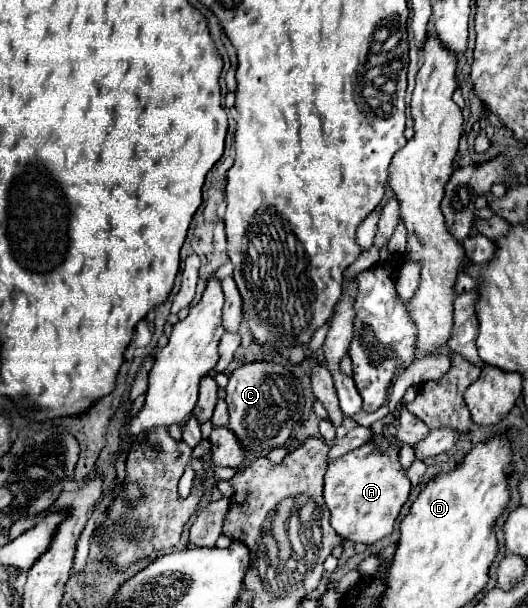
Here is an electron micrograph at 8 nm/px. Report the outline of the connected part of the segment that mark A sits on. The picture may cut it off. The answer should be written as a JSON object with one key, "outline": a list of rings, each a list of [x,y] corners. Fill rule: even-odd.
{"outline":[[[374,435],[366,445],[330,461],[324,475],[324,503],[330,509],[330,523],[344,539],[372,545],[392,533],[410,487],[398,461],[398,449],[388,439]]]}

